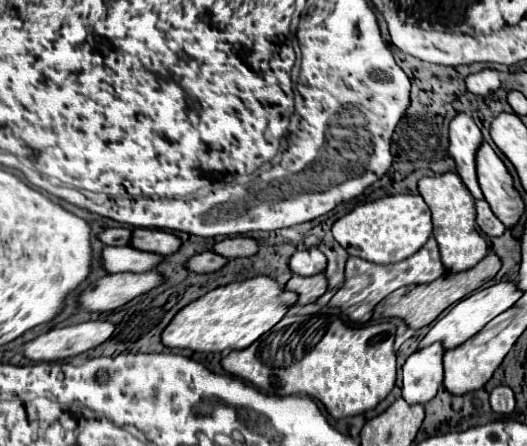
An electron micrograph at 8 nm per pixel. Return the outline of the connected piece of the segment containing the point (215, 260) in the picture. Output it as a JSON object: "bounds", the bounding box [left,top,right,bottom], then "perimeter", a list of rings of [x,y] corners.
{"bounds":[188,250,228,272],"perimeter":[[[210,250],[188,260],[188,268],[192,272],[216,272],[216,270],[220,270],[226,264],[228,264],[226,256],[220,256],[220,254],[210,252]]]}

